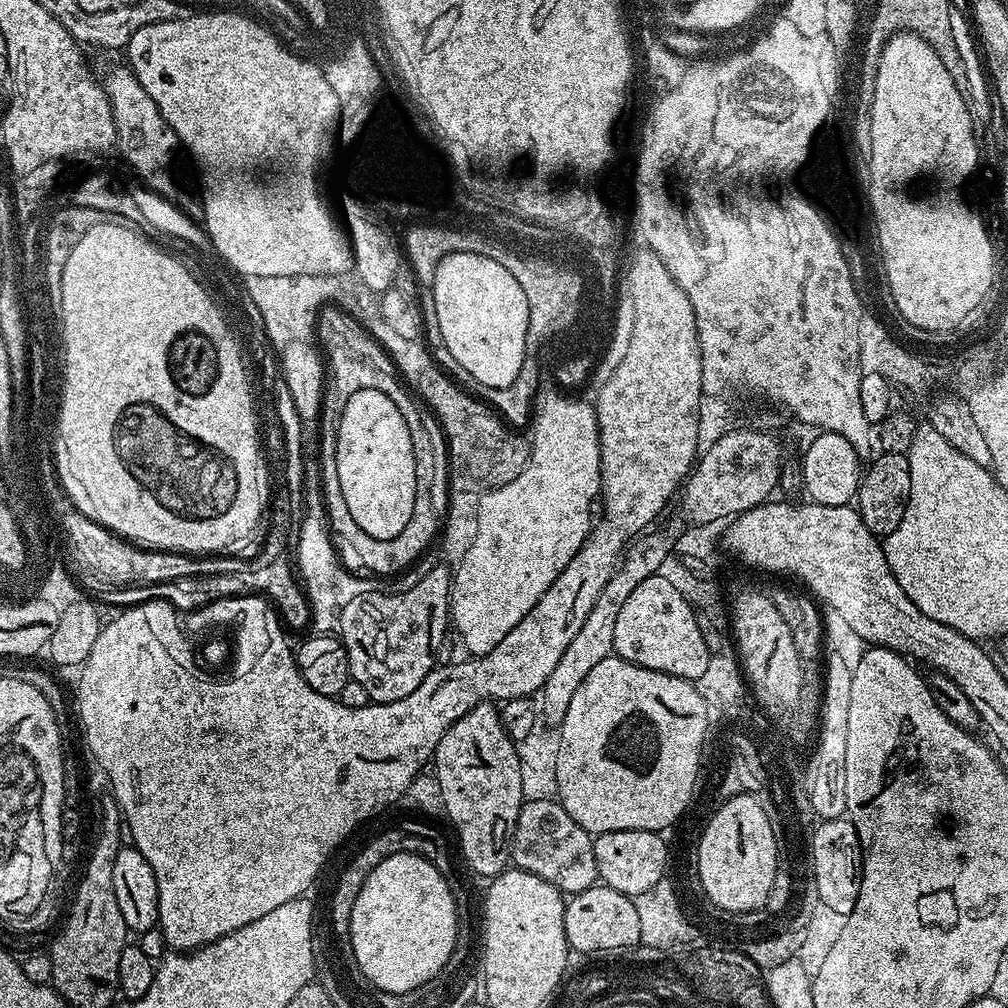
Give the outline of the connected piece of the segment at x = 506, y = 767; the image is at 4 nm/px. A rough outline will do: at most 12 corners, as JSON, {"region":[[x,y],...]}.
{"region":[[499,707],[438,742],[442,812],[480,876],[510,864],[522,770]]}

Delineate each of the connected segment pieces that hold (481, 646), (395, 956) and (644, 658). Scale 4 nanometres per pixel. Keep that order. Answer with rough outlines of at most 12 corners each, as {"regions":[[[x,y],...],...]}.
{"regions":[[[545,387],[528,465],[479,495],[450,624],[485,656],[594,527],[591,403]],[[399,852],[368,868],[347,939],[381,992],[410,993],[455,949],[454,888]],[[663,575],[634,586],[612,651],[694,682],[712,656]]]}

